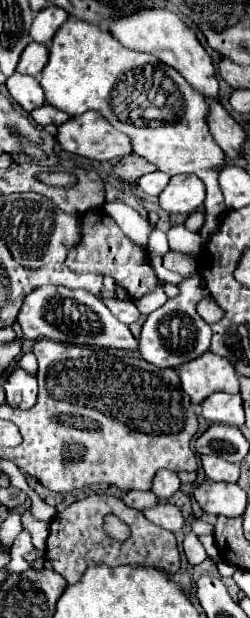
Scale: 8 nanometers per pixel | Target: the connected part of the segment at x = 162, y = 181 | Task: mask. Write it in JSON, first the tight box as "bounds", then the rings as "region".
{"bounds":[137,172,169,196],"region":[[[151,172],[151,174],[145,174],[145,176],[141,176],[139,180],[137,180],[137,184],[139,184],[139,188],[147,194],[147,196],[159,196],[161,194],[161,190],[167,186],[167,182],[169,182],[169,174],[165,174],[165,172]]]}

